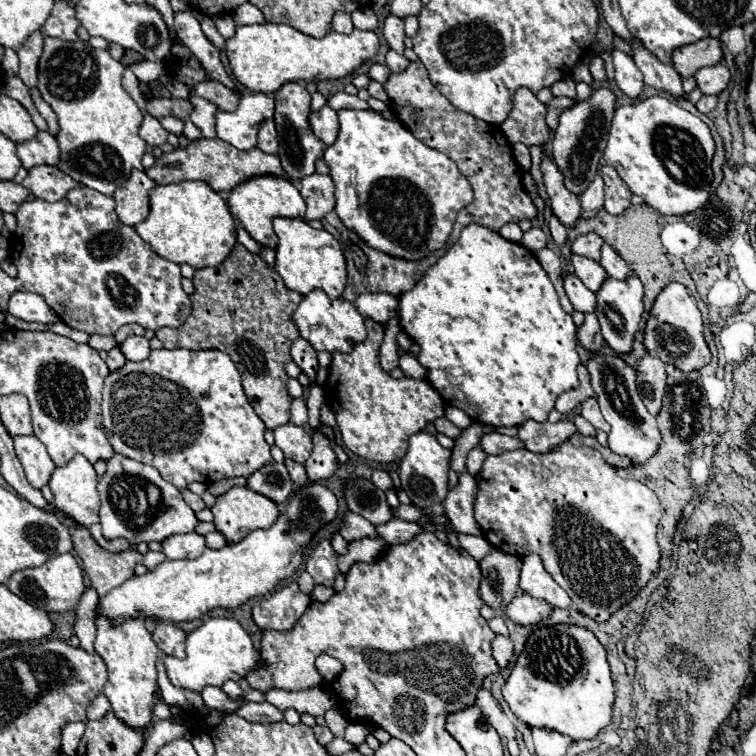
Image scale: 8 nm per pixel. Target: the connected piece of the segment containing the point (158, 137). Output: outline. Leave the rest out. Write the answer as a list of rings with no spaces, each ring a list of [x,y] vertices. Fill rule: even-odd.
[[[144,114],[144,122],[140,126],[140,138],[148,146],[162,146],[166,142],[166,136],[168,136],[168,132],[162,128],[162,124],[156,118]]]

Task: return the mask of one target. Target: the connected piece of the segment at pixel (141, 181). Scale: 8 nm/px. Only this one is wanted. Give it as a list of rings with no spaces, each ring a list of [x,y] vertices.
[[[134,170],[126,184],[114,192],[118,220],[126,226],[136,226],[148,216],[148,192],[156,186],[144,172]]]

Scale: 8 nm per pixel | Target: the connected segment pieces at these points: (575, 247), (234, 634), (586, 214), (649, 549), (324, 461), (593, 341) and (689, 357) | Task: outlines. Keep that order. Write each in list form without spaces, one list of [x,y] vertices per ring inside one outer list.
[[[594,232],[590,234],[582,234],[578,236],[572,244],[570,244],[570,250],[574,254],[580,254],[580,256],[586,256],[590,260],[600,260],[600,244],[604,240],[600,236],[596,236]]]
[[[210,618],[198,630],[186,636],[186,658],[166,656],[164,658],[166,674],[170,682],[178,688],[202,692],[206,686],[222,686],[226,680],[240,680],[248,670],[260,666],[258,650],[252,646],[248,632],[236,622],[228,618]]]
[[[600,174],[580,194],[580,204],[582,204],[582,216],[580,218],[584,218],[584,220],[594,218],[598,214],[598,210],[604,206],[604,184],[600,180]]]
[[[564,442],[558,450],[550,452],[550,454],[534,454],[528,450],[512,450],[512,452],[504,452],[500,456],[488,456],[482,464],[480,474],[476,476],[478,480],[478,494],[474,500],[474,516],[476,522],[482,530],[482,536],[498,550],[512,554],[512,556],[528,556],[528,554],[538,554],[542,558],[542,564],[546,568],[546,572],[552,576],[552,580],[564,588],[564,592],[572,598],[572,602],[578,606],[578,610],[586,616],[590,616],[596,622],[604,622],[608,620],[608,616],[612,616],[618,608],[622,608],[626,602],[630,602],[642,586],[646,586],[646,582],[650,580],[650,576],[658,570],[658,560],[660,560],[660,548],[656,542],[656,526],[658,520],[662,516],[662,508],[658,502],[658,496],[642,482],[638,480],[628,480],[616,474],[616,468],[610,466],[608,462],[604,462],[604,458],[600,456],[598,450],[594,448],[586,448],[586,446],[572,446],[570,442]]]
[[[314,432],[312,440],[314,440],[314,450],[312,450],[312,454],[304,466],[306,466],[310,482],[320,482],[320,480],[326,480],[334,474],[338,460],[336,460],[336,454],[332,452],[332,448],[328,444],[328,438]]]
[[[594,312],[586,314],[586,320],[584,324],[578,328],[578,340],[580,344],[588,350],[588,352],[598,352],[604,344],[604,338],[600,334],[600,324],[598,324],[598,318]]]
[[[670,282],[656,296],[652,304],[642,342],[650,354],[658,356],[664,362],[670,362],[672,366],[684,372],[692,372],[692,370],[700,370],[710,362],[710,350],[706,346],[702,332],[704,332],[704,326],[702,326],[702,316],[696,306],[696,300],[688,294],[688,290],[682,284]]]

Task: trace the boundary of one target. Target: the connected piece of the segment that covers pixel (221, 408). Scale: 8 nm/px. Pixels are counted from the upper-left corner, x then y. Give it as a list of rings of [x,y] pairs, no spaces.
[[[152,350],[152,354],[142,360],[142,362],[126,362],[120,370],[114,370],[106,376],[106,382],[104,382],[104,400],[102,400],[102,424],[104,424],[104,430],[106,430],[106,438],[108,442],[112,444],[114,452],[126,456],[126,458],[132,458],[132,460],[138,460],[142,464],[148,464],[148,466],[154,466],[160,476],[174,484],[178,490],[184,490],[188,488],[188,484],[192,482],[202,482],[202,484],[214,484],[218,480],[226,480],[226,478],[238,478],[238,476],[244,476],[248,478],[250,474],[254,474],[256,470],[260,470],[262,466],[270,464],[272,462],[272,456],[270,456],[270,446],[264,442],[264,424],[262,420],[256,416],[256,412],[252,410],[248,398],[244,396],[244,390],[242,390],[242,384],[240,384],[240,374],[234,366],[234,362],[230,360],[228,354],[220,352],[220,350]]]

